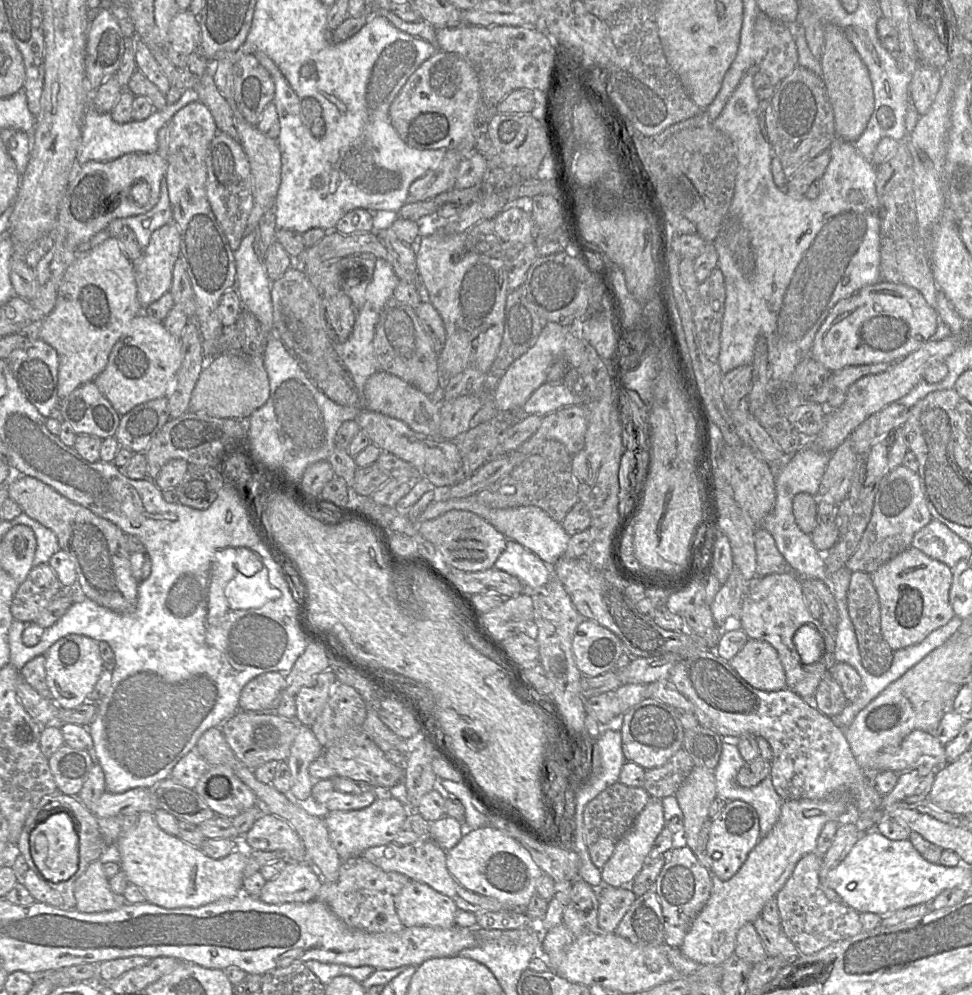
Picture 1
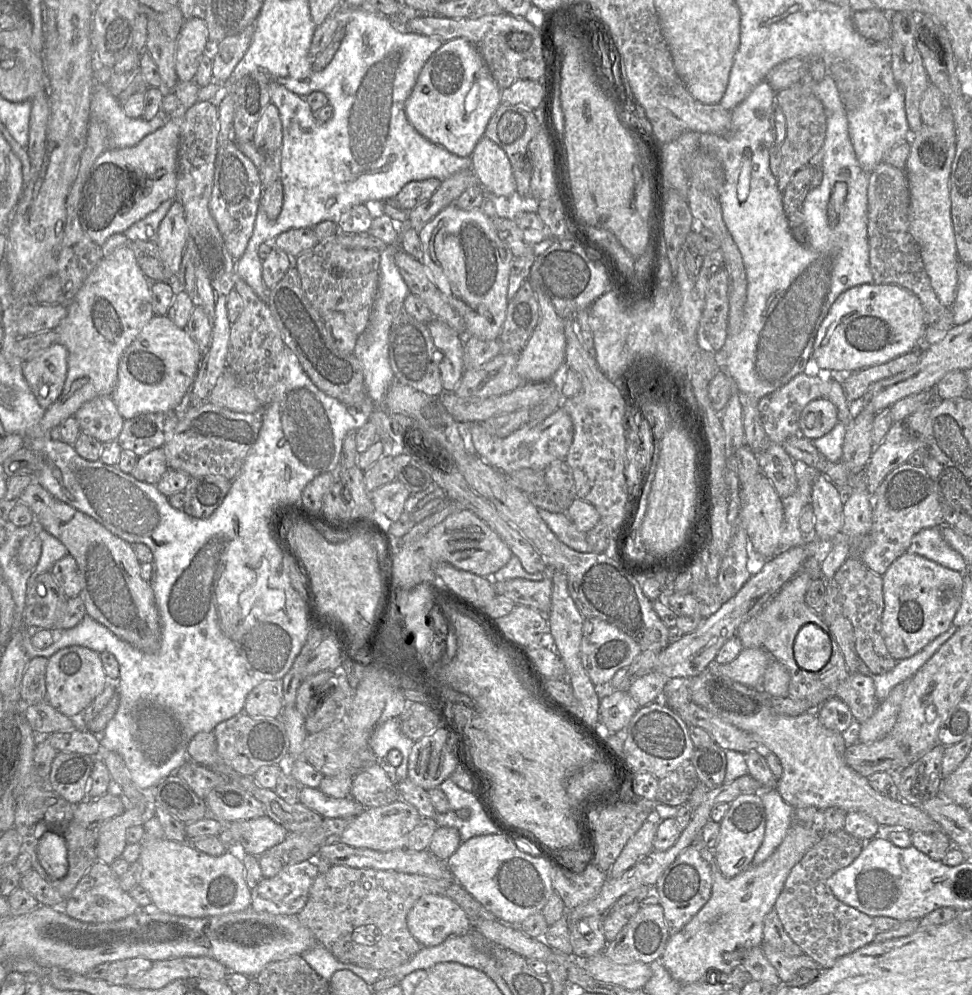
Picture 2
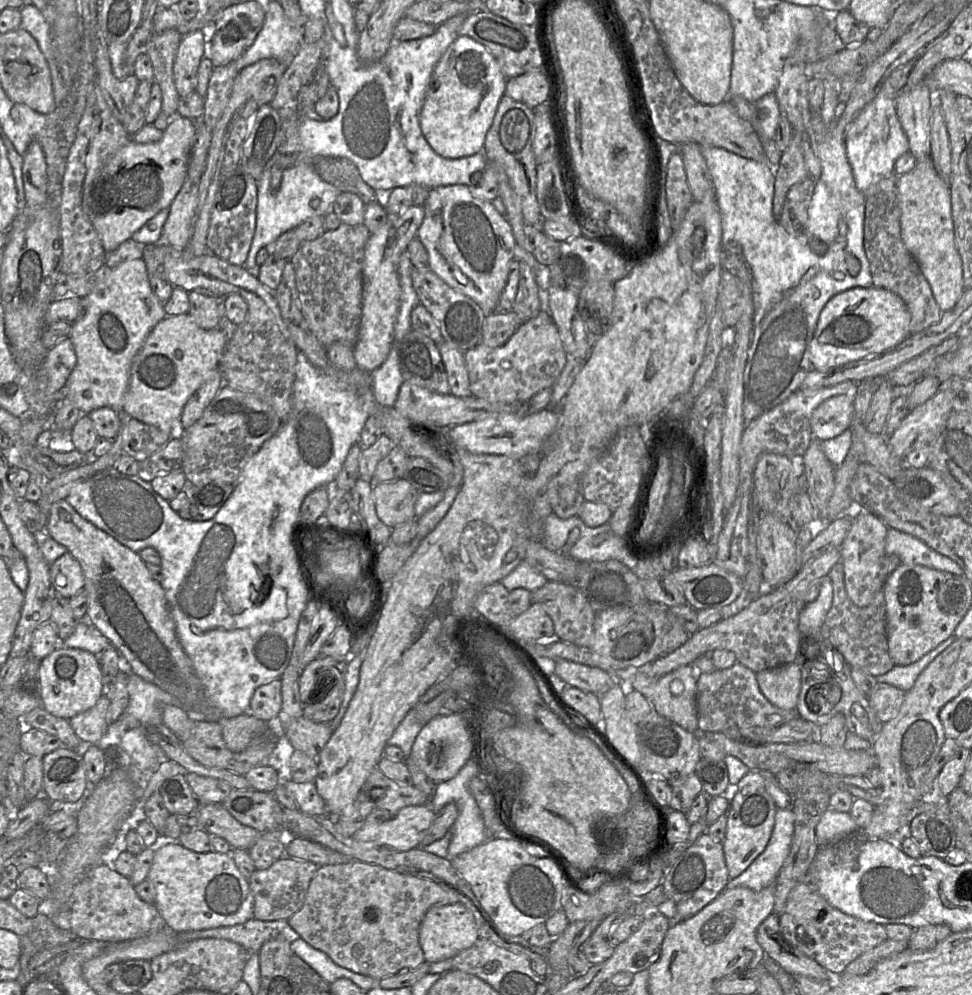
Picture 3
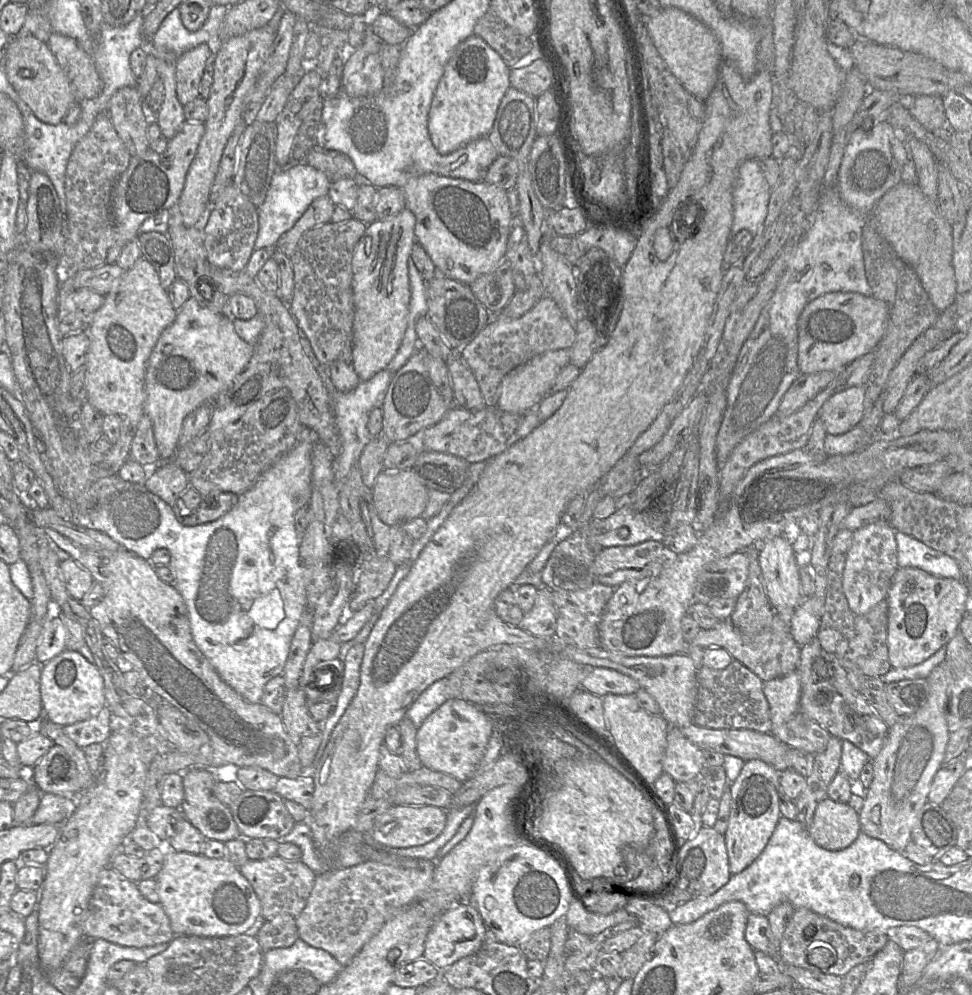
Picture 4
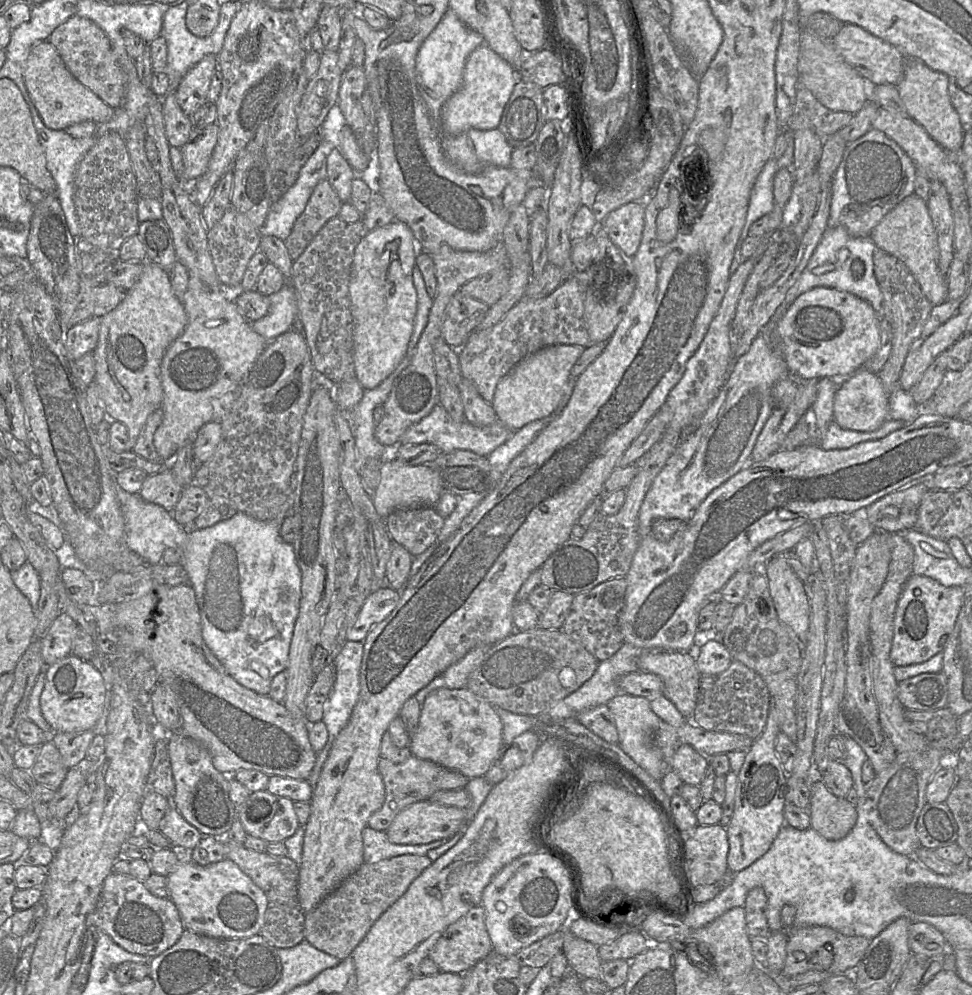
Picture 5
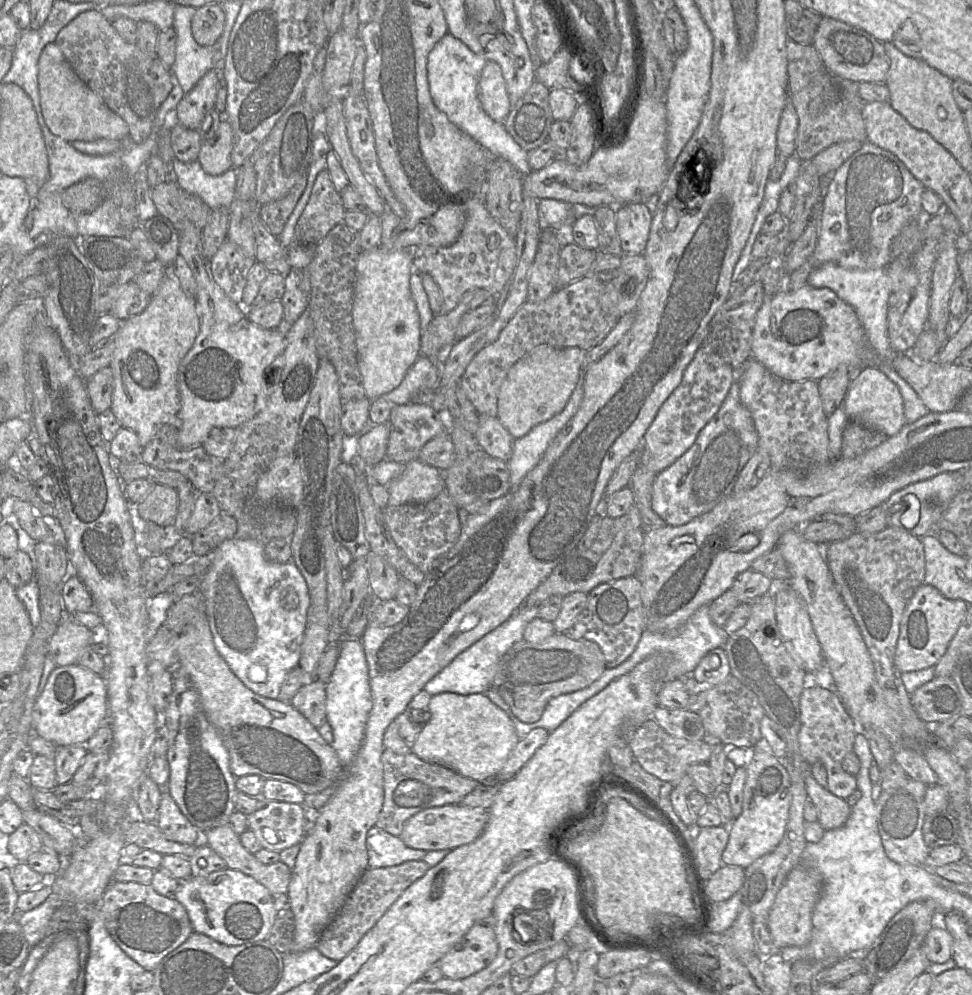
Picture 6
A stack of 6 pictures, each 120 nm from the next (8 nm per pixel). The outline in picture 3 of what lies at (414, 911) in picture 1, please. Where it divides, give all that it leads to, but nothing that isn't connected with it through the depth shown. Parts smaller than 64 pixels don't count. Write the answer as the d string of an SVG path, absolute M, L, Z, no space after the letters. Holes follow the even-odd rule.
M453 903L430 908L419 929L419 943L428 963L454 958L470 948L480 938L472 912L462 903Z

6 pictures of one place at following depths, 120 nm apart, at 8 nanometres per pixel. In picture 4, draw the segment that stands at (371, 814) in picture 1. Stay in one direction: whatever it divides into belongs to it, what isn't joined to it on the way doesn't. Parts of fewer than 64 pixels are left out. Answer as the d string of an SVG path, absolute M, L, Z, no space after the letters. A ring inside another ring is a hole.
M393 805L376 818L372 838L388 848L424 845L437 838L447 822L447 810L435 806Z

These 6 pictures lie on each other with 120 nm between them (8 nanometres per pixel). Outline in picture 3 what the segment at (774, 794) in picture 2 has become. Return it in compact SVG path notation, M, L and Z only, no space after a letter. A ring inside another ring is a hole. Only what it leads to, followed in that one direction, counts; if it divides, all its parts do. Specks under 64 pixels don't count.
M778 808L774 827L765 850L738 877L730 879L726 888L746 887L753 891L775 884L790 852L795 815L792 808Z

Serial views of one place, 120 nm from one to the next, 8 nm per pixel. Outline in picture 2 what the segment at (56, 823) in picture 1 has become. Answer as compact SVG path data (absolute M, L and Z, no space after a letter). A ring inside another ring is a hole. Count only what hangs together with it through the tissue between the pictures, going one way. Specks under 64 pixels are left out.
M47 831L37 844L37 856L46 873L54 879L66 876L68 872L67 846L57 832Z

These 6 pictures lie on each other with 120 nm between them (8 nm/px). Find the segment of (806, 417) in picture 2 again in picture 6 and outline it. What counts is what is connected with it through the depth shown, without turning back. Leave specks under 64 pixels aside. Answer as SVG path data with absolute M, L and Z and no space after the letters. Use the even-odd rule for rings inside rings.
M863 367L858 371L849 382L842 405L849 421L888 437L896 435L906 425L903 398L898 387L876 367Z

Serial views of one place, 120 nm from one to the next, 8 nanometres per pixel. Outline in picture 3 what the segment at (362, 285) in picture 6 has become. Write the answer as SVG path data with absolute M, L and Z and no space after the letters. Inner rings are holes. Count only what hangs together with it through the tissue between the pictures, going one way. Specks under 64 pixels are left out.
M411 206L395 219L372 233L365 245L363 262L362 316L354 349L357 367L371 373L380 367L389 355L394 341L394 326L401 302L401 286L398 267L401 254L407 250L423 222L423 206Z

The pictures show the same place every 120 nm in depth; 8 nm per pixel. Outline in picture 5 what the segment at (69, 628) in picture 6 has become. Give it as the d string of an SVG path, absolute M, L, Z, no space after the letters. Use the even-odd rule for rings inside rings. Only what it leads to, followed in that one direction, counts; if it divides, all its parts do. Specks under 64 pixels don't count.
M61 612L42 637L41 653L45 665L51 665L71 654L71 647L78 630L77 623Z

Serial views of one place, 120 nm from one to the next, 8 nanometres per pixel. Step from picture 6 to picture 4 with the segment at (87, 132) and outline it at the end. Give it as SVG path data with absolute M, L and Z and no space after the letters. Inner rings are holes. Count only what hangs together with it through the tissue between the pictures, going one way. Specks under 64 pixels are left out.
M32 35L10 37L2 52L2 59L9 83L35 116L47 124L55 125L62 122L77 98L48 43Z

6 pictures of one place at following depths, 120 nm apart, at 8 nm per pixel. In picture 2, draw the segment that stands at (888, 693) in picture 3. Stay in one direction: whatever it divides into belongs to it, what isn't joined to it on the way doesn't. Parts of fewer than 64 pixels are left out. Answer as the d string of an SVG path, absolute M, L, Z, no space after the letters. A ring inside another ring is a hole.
M860 672L850 673L849 677L837 686L836 697L847 704L854 719L860 723L869 719L875 713L879 704L873 680Z

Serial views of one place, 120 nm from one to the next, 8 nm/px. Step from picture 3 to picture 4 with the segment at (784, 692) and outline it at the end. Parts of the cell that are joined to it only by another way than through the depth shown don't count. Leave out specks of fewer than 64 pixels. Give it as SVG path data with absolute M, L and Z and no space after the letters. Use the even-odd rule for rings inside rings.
M794 670L781 677L763 681L763 692L770 706L771 732L800 710L801 677Z

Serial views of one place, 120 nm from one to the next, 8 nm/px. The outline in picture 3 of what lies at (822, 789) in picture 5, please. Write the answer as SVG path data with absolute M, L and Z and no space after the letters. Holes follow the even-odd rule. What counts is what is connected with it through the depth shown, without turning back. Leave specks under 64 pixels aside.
M827 809L821 816L816 829L815 837L819 846L838 841L859 830L849 812L837 812Z

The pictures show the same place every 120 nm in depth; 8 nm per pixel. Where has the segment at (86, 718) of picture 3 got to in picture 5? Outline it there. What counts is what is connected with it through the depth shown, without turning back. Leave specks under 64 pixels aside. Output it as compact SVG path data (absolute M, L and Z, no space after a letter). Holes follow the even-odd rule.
M94 729L79 733L54 732L50 739L59 750L64 765L71 769L86 758L95 735Z

